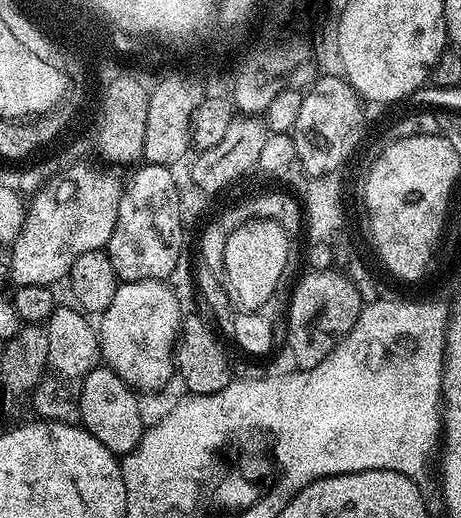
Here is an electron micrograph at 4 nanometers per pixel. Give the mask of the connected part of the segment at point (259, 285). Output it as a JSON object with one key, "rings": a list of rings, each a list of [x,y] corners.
{"rings":[[[254,219],[233,230],[225,245],[224,277],[234,303],[242,311],[251,312],[281,288],[279,279],[287,268],[291,256],[288,229],[271,219]]]}

